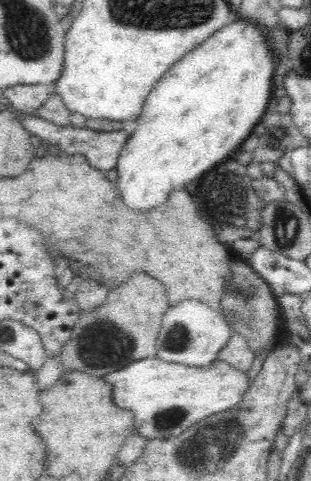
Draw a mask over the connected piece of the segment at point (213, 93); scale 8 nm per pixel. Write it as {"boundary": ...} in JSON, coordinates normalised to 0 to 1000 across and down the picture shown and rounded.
{"boundary":[[[765,37],[559,131],[473,202],[437,247],[437,268],[376,328],[370,385],[383,389],[395,422],[434,439],[511,430],[543,410],[537,401],[582,393],[614,372],[646,368],[772,312],[817,264],[871,231],[871,164],[894,156],[884,143],[904,137],[891,123],[855,64],[804,40]]]}

